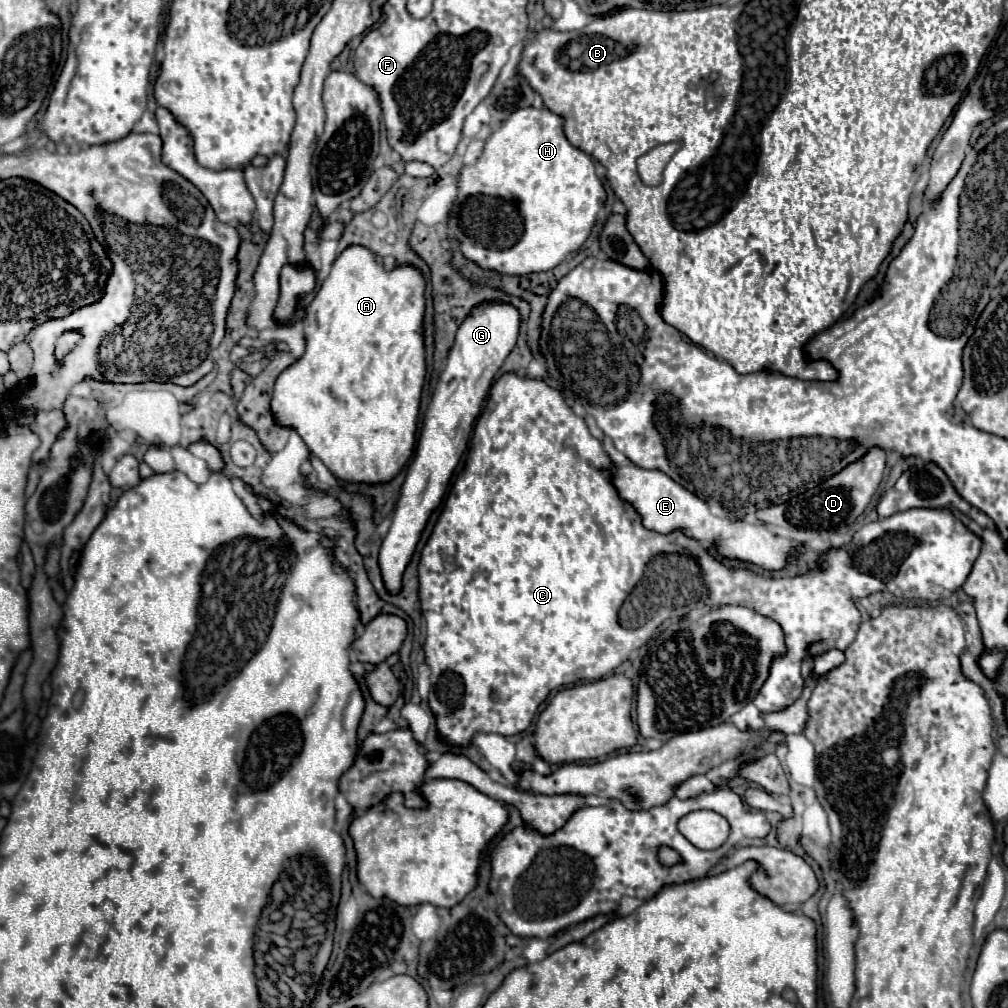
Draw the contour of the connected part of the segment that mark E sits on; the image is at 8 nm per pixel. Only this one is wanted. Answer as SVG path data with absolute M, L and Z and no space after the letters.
M634 465L632 467L616 467L614 485L616 485L620 497L624 501L632 503L634 509L642 515L644 527L658 531L658 533L670 533L680 527L686 535L690 535L702 543L716 545L718 551L730 559L752 561L768 571L778 571L784 567L784 561L786 561L786 555L790 553L790 549L796 549L800 545L798 541L790 541L786 537L772 533L766 525L746 523L746 521L730 521L730 519L712 515L708 505L700 497L686 491L682 485L672 481L662 471L648 471L648 469L634 467Z

